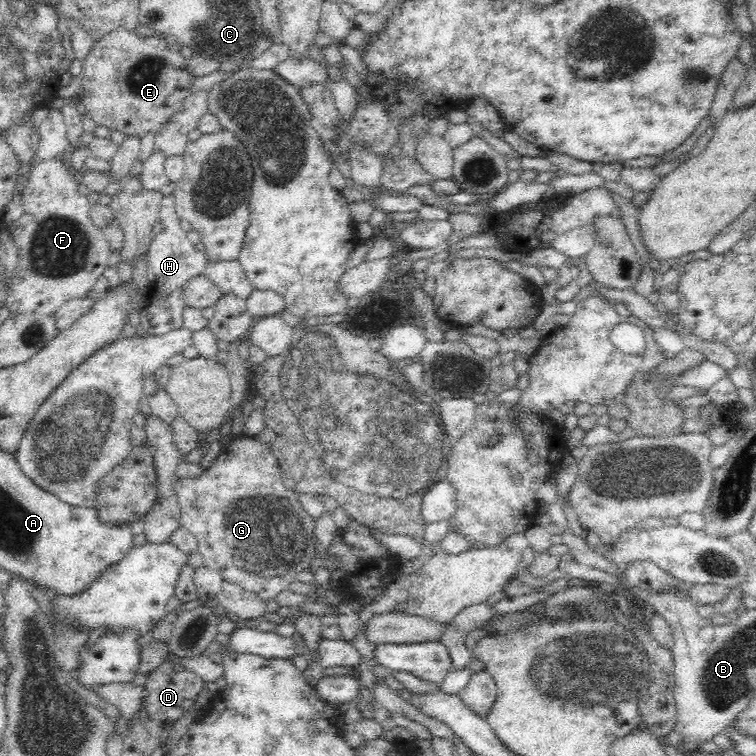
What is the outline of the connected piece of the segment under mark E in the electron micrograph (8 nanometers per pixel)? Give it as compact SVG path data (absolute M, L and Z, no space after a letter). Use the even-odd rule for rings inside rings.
M120 27L94 41L89 53L83 61L80 86L83 95L79 102L85 106L85 115L92 118L97 126L140 138L148 132L156 134L190 96L195 76L191 74L187 60L177 48L169 47L167 40L158 35L144 37Z

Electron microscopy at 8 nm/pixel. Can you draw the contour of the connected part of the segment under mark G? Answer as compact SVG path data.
M235 436L223 445L220 456L200 476L178 478L173 485L181 510L180 527L196 537L196 551L202 554L203 565L217 570L224 581L237 584L260 600L274 599L280 592L289 590L290 584L297 581L296 575L310 568L318 555L315 518L306 512L298 493L286 488L278 461L268 444L260 442L257 436Z

